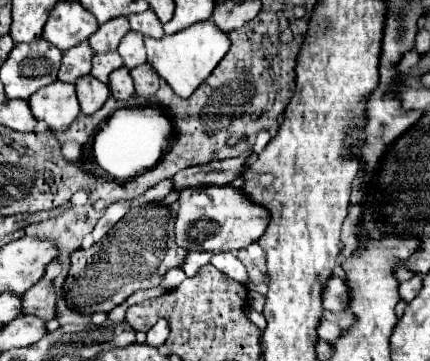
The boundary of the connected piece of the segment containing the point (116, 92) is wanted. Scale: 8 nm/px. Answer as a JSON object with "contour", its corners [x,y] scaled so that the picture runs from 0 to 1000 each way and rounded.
{"contour":[[[277,186],[253,208],[253,247],[267,274],[300,274],[314,258],[309,219],[291,186]]]}

